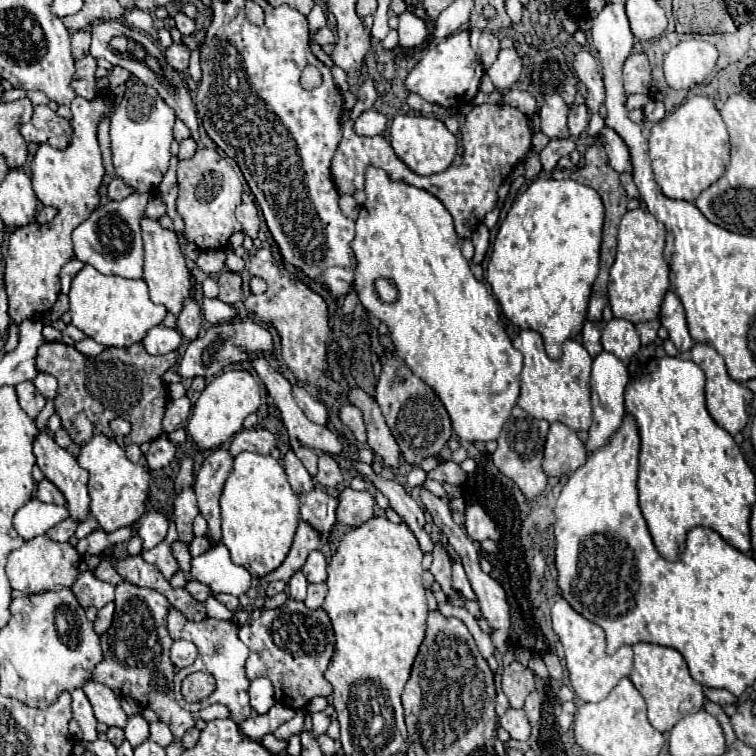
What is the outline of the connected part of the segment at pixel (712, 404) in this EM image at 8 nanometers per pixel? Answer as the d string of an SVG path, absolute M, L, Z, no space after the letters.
M695 343L693 349L689 349L687 353L681 353L679 357L681 359L691 359L693 363L697 363L705 371L705 377L707 377L707 383L705 383L707 411L715 419L715 423L719 427L727 429L731 435L741 431L747 425L747 421L749 421L749 405L751 405L751 399L753 399L753 391L743 387L741 383L737 383L737 381L733 381L729 377L723 357L711 345L707 345L707 343Z

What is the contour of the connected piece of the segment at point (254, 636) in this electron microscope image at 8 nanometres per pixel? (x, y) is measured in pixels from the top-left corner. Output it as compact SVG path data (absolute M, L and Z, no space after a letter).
M293 599L279 609L255 609L247 623L239 627L239 639L251 649L245 663L247 679L267 677L275 687L277 703L291 709L303 709L313 697L331 695L331 683L323 673L333 655L335 635L323 609L311 611L301 601Z

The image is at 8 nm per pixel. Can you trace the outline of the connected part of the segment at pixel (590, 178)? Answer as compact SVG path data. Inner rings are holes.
M597 143L593 147L587 147L587 151L583 155L583 161L585 161L585 165L575 169L575 171L567 171L567 177L571 177L573 181L579 181L583 185L593 187L601 195L601 199L603 199L603 205L605 205L605 227L603 227L603 243L601 243L601 271L599 271L599 277L595 281L595 289L605 289L607 281L609 281L609 269L611 269L611 265L615 261L617 227L619 227L621 217L627 211L627 195L625 195L625 189L619 183L619 173L607 161L607 153L605 153L603 145Z

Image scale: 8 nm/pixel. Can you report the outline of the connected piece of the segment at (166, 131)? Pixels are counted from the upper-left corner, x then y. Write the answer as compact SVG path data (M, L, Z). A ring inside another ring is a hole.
M141 81L131 85L117 111L111 117L111 155L115 165L115 175L129 185L135 193L155 193L167 167L169 167L169 149L173 143L173 123L175 113L153 87L143 85Z

